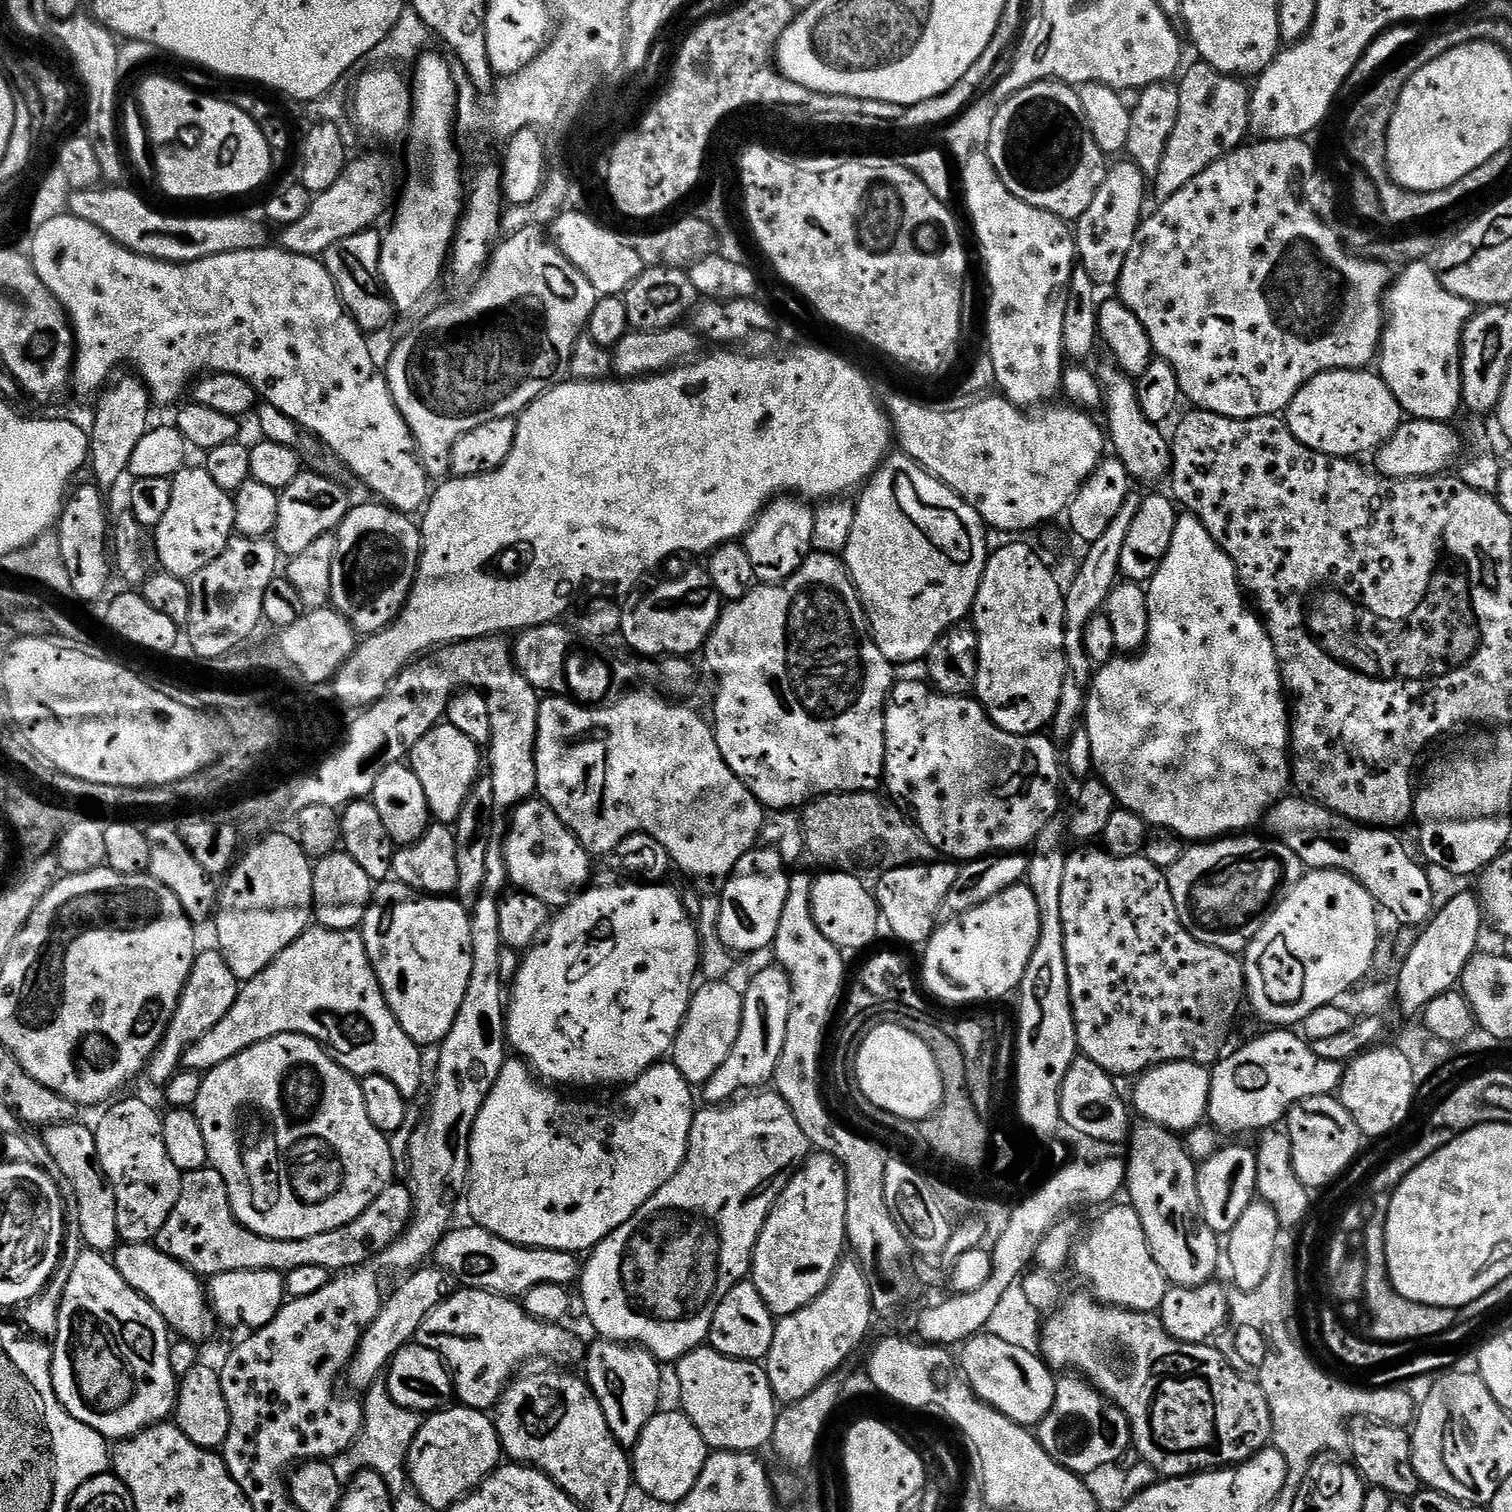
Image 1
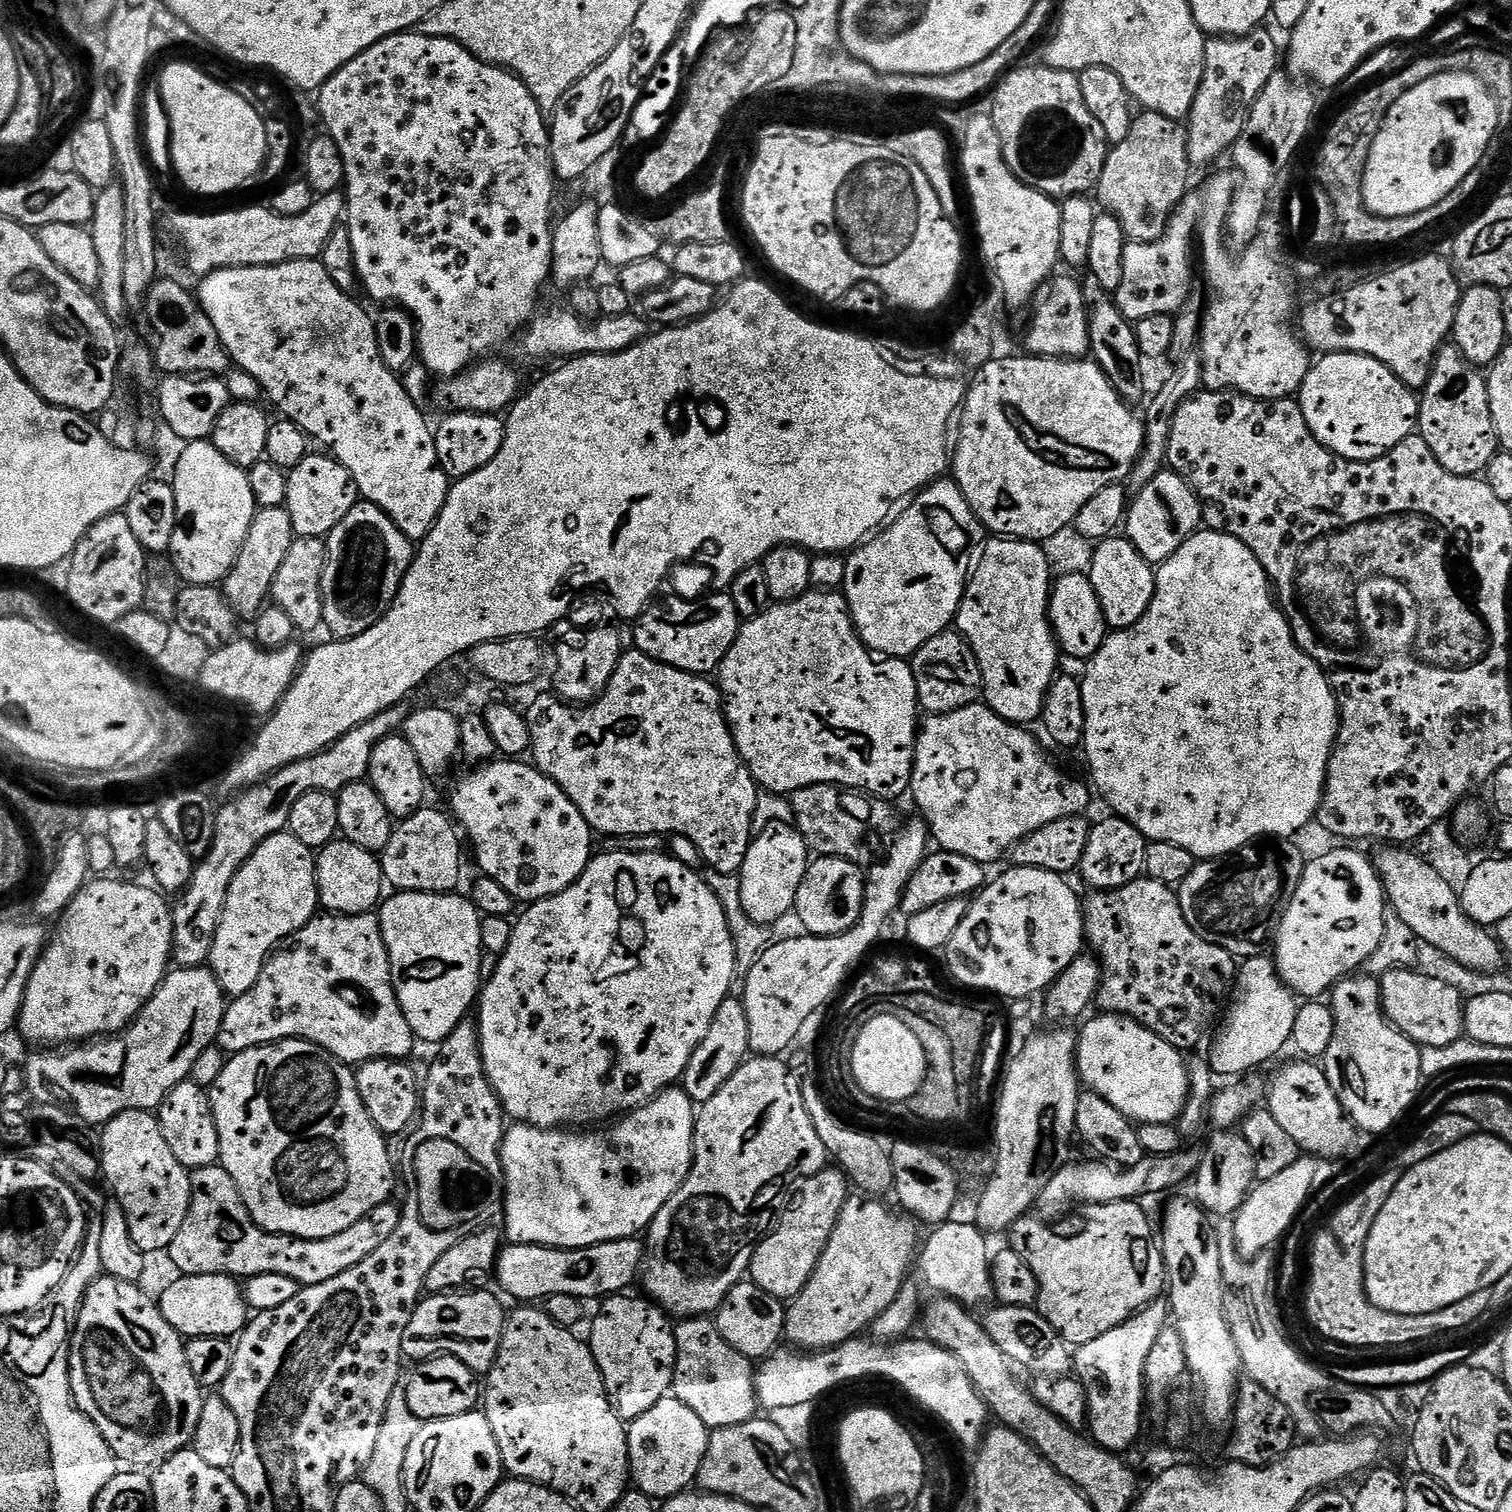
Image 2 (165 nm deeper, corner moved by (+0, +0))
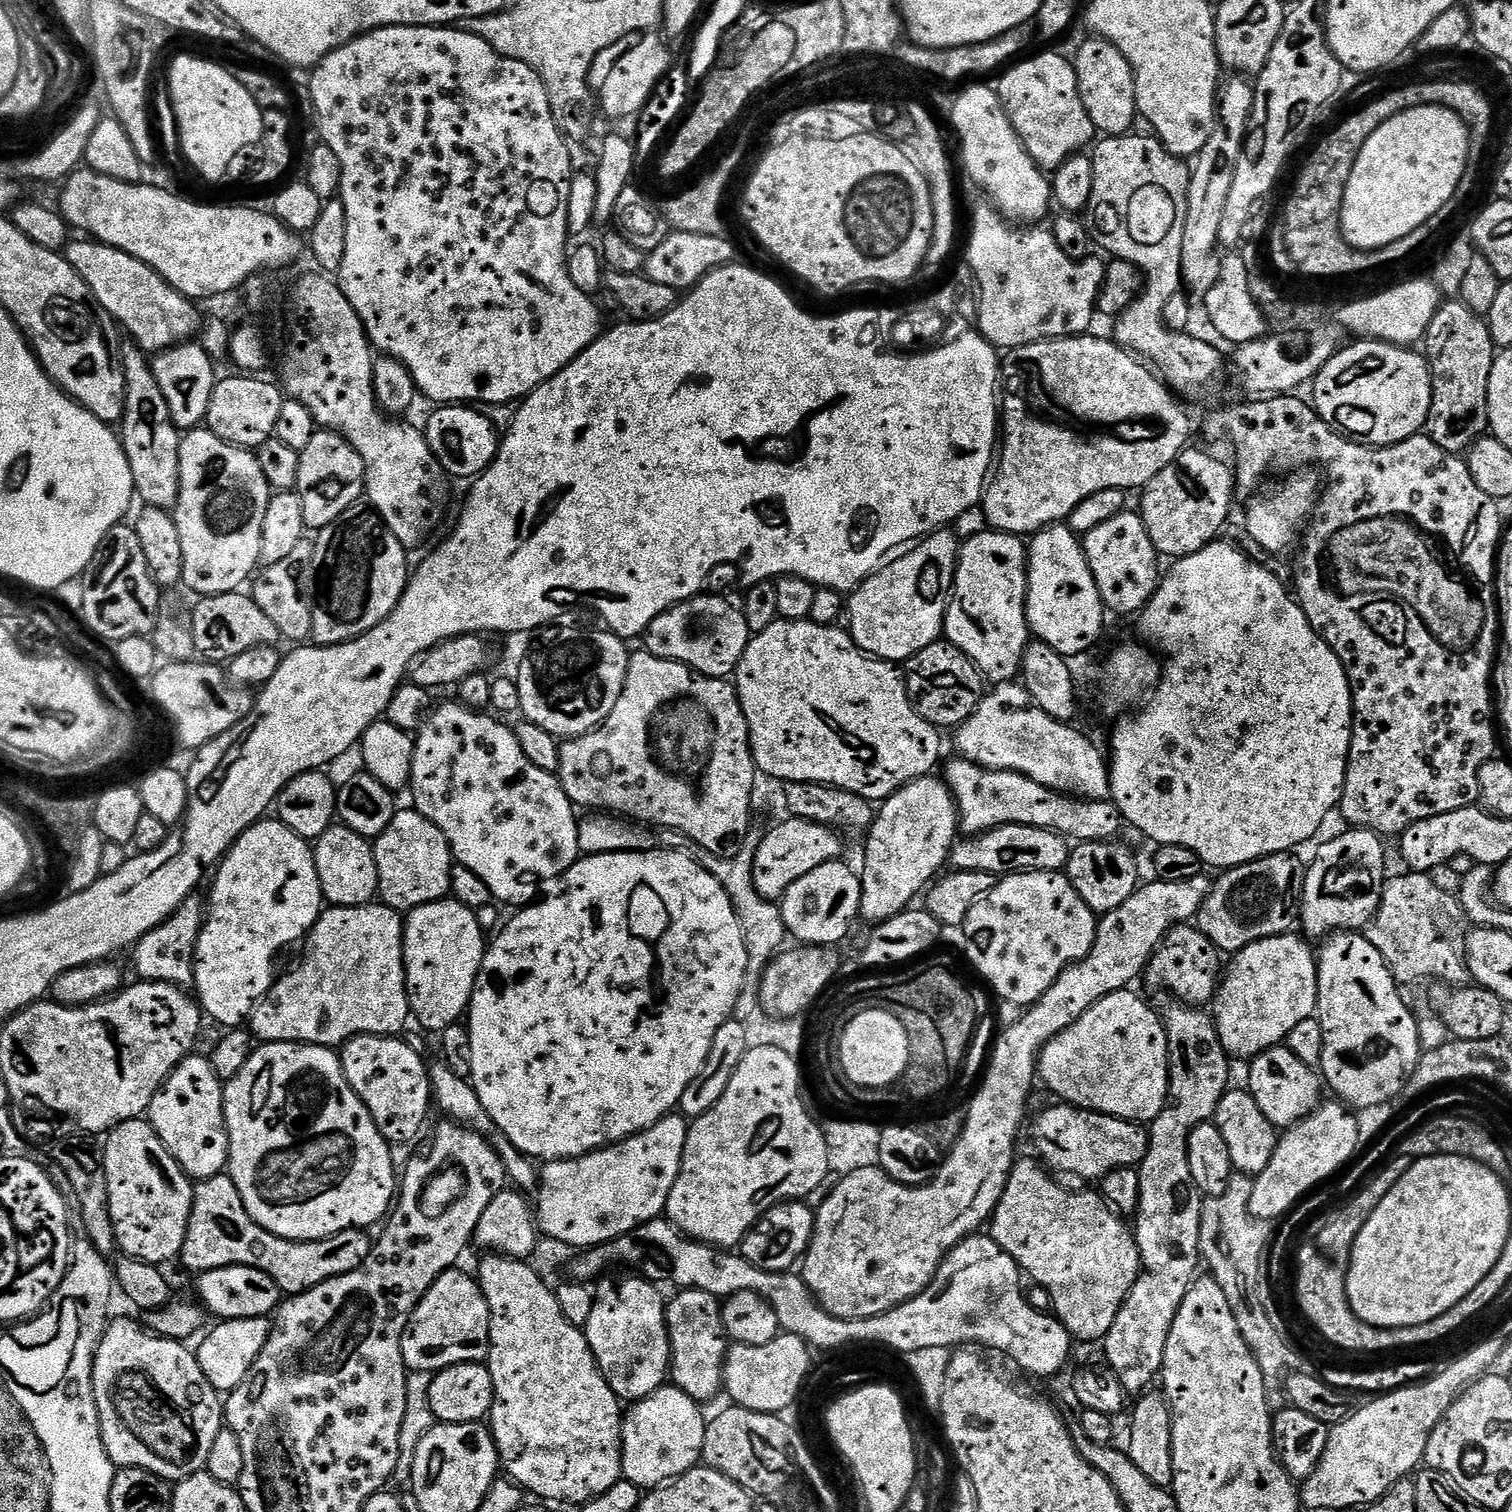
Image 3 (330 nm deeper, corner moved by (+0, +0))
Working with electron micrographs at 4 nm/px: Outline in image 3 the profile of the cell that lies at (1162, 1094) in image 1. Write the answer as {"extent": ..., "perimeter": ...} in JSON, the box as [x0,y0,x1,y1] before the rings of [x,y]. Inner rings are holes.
{"extent":[1038,990,1168,1122],"perimeter":[[[1132,990],[1115,992],[1102,998],[1074,1026],[1058,1034],[1044,1046],[1038,1061],[1038,1076],[1065,1104],[1101,1112],[1119,1120],[1151,1122],[1168,1103],[1168,1039],[1161,1013],[1155,1012]]]}

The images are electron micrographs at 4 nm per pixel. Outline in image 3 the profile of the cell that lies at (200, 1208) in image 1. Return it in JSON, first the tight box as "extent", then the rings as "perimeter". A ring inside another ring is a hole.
{"extent":[179,1174,374,1294],"perimeter":[[[227,1174],[212,1176],[195,1185],[192,1194],[192,1213],[186,1230],[179,1263],[184,1263],[192,1274],[218,1270],[226,1266],[246,1266],[270,1274],[281,1293],[295,1294],[318,1286],[330,1278],[350,1274],[366,1262],[374,1240],[367,1231],[351,1228],[325,1240],[283,1240],[270,1234],[250,1218],[232,1177]]]}

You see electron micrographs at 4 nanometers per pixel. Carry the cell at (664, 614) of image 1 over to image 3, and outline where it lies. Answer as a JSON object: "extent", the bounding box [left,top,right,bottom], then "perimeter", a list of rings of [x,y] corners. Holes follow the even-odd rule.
{"extent":[642,594,749,678],"perimeter":[[[701,594],[667,608],[661,616],[654,618],[642,643],[646,651],[658,658],[685,664],[704,676],[728,678],[735,673],[749,639],[744,609],[737,601],[735,604],[724,596]]]}

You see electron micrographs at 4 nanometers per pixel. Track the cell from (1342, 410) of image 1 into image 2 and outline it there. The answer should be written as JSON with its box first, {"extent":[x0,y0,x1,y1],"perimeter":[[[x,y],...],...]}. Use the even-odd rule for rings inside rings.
{"extent":[1298,352,1420,462],"perimeter":[[[1329,352],[1321,355],[1306,374],[1304,384],[1298,393],[1298,403],[1302,414],[1306,418],[1306,426],[1310,426],[1314,438],[1318,438],[1318,442],[1322,442],[1322,446],[1326,446],[1332,455],[1341,456],[1347,460],[1362,460],[1367,462],[1374,458],[1382,458],[1386,453],[1392,452],[1394,446],[1398,446],[1398,442],[1402,442],[1417,431],[1420,418],[1420,402],[1417,393],[1413,389],[1406,387],[1382,362],[1378,362],[1374,358],[1363,356],[1357,352]]]}

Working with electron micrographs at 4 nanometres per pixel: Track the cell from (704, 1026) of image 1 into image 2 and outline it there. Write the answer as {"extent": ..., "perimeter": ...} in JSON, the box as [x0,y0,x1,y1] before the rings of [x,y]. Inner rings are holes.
{"extent":[682,998,750,1104],"perimeter":[[[729,998],[718,1006],[718,1014],[714,1014],[714,1022],[710,1022],[710,1030],[706,1030],[706,1038],[694,1050],[690,1062],[682,1077],[684,1093],[692,1099],[693,1104],[705,1104],[743,1065],[750,1056],[750,1022],[746,1018],[744,1001],[740,998]]]}

